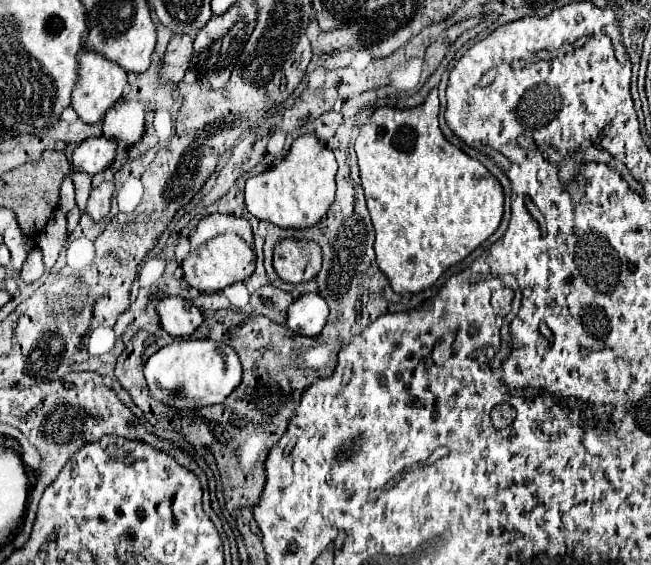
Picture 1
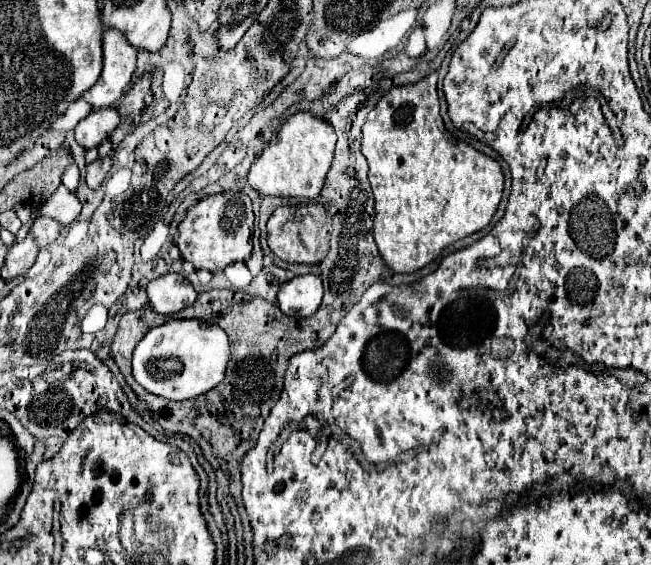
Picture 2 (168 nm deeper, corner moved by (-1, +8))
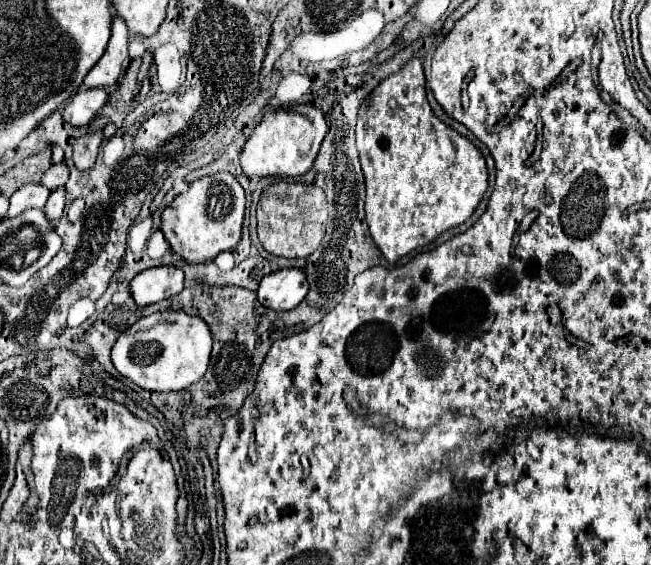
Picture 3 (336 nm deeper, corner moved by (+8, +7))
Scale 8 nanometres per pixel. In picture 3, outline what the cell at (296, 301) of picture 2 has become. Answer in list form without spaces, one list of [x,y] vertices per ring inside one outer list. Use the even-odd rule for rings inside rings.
[[[278,269],[264,279],[260,279],[258,285],[258,301],[268,309],[288,311],[294,309],[304,295],[308,293],[308,281],[302,269]]]

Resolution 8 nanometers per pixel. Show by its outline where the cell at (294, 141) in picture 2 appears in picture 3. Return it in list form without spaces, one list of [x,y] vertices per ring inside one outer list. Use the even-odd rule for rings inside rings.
[[[312,103],[294,105],[290,109],[270,109],[264,113],[260,125],[250,133],[242,153],[240,153],[240,165],[242,171],[250,179],[258,177],[270,177],[270,175],[292,175],[298,177],[306,173],[322,145],[322,139],[326,135],[326,121],[322,115],[322,109],[318,109]]]

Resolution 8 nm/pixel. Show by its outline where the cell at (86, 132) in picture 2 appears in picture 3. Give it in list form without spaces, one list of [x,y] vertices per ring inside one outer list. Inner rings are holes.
[[[102,87],[92,89],[80,89],[62,109],[64,121],[68,121],[74,127],[86,127],[98,111],[104,107],[108,99],[108,93]]]

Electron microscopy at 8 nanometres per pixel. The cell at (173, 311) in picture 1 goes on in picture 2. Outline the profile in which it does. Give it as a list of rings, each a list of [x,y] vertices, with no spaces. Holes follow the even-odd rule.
[[[165,274],[147,286],[149,304],[157,314],[175,314],[189,308],[197,300],[191,282],[181,274]]]

